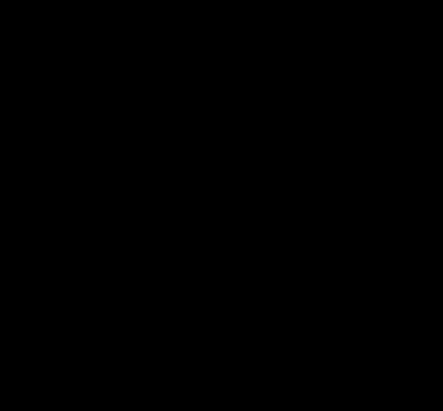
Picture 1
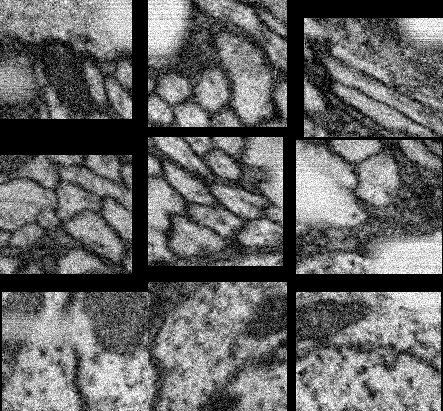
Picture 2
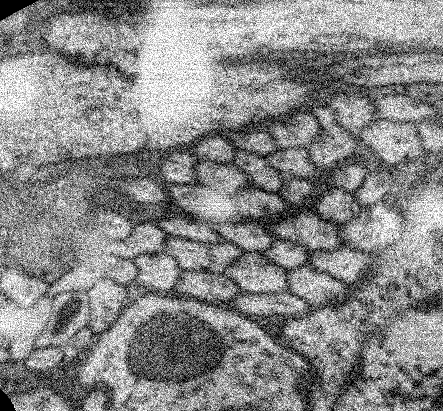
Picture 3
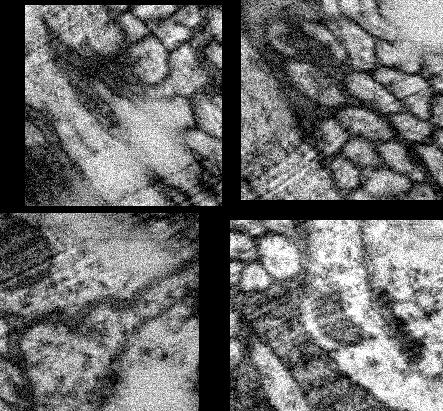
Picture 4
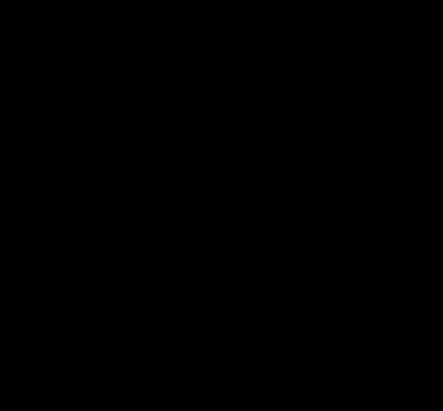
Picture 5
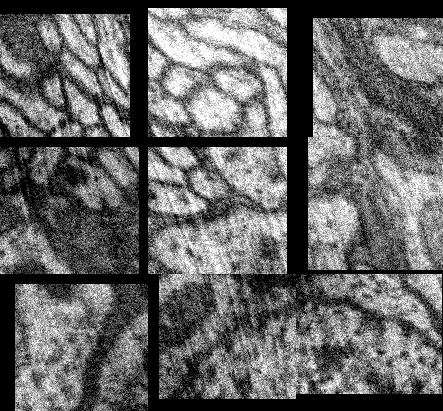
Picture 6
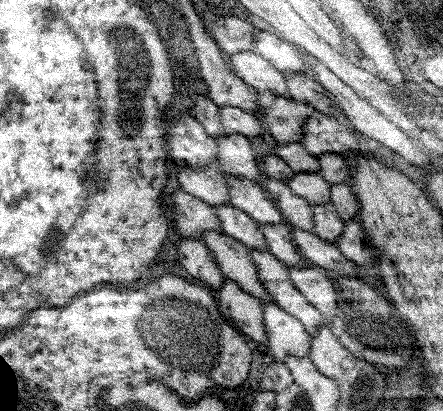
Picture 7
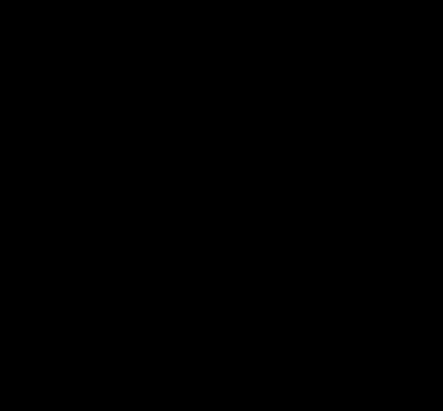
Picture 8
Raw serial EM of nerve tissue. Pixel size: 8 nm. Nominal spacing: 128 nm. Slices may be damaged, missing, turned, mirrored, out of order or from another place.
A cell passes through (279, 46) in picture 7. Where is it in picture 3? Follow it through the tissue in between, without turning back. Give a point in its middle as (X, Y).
(400, 109)

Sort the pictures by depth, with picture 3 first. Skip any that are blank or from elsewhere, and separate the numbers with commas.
3, 4, 7, 2, 6

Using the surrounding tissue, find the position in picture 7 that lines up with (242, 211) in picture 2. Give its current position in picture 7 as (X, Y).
(235, 176)

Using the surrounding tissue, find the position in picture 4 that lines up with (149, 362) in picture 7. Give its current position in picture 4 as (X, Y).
(43, 226)

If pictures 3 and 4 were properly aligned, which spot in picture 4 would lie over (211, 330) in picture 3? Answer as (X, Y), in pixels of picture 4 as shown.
(11, 287)

